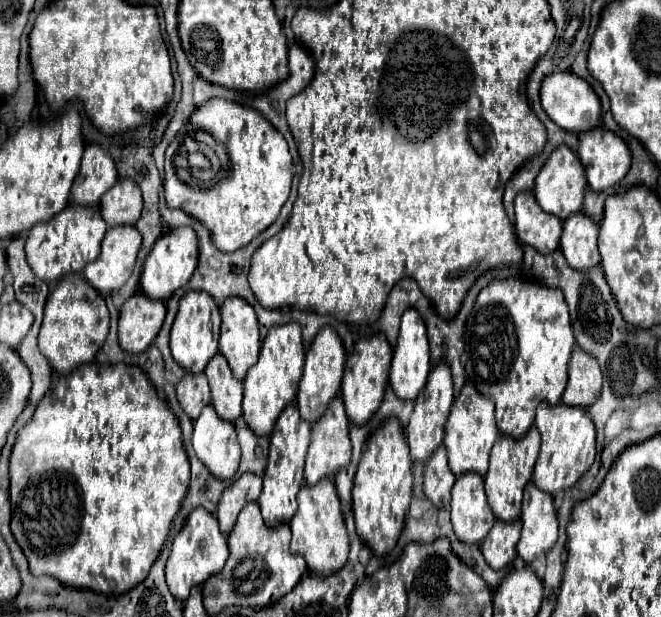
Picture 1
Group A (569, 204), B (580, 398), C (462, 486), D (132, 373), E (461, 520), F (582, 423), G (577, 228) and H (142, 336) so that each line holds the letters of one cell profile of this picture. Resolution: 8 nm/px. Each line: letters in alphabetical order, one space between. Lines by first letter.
A
B
C E
D
F
G
H

